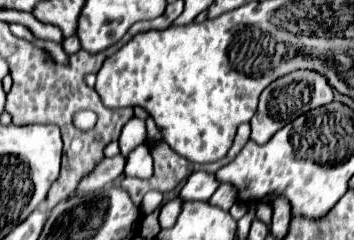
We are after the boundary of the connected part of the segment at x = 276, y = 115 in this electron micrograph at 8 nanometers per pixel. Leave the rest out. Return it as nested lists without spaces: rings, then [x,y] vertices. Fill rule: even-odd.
[[[294,70],[278,80],[274,80],[260,96],[260,104],[258,110],[254,114],[254,118],[250,120],[252,126],[252,140],[256,144],[266,144],[280,128],[284,128],[286,124],[290,124],[292,120],[296,120],[298,116],[324,106],[332,102],[332,88],[328,84],[328,80],[314,70]]]

